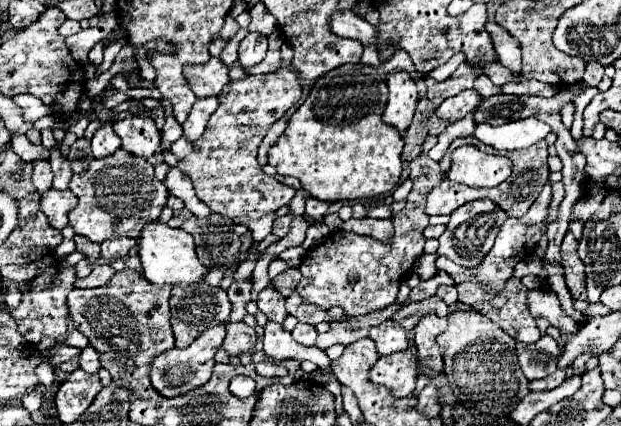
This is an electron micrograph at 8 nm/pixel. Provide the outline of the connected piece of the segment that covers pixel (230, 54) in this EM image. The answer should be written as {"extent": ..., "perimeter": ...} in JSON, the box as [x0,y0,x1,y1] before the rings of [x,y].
{"extent":[220,28,248,67],"perimeter":[[[240,28],[236,35],[230,40],[230,43],[228,43],[228,47],[222,51],[220,59],[222,59],[228,67],[232,67],[232,65],[236,63],[238,59],[238,46],[248,33],[247,28]]]}

